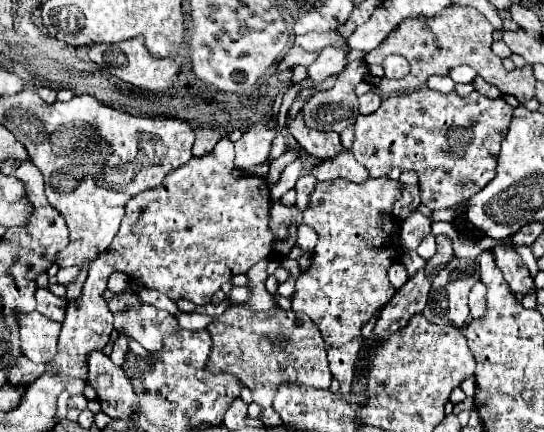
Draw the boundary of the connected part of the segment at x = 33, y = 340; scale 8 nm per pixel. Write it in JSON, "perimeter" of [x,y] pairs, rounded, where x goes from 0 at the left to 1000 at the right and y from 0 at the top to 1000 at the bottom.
{"perimeter":[[[39,725],[31,729],[39,757],[39,808],[42,822],[61,840],[90,840],[105,822],[112,748],[83,738],[75,725]]]}

